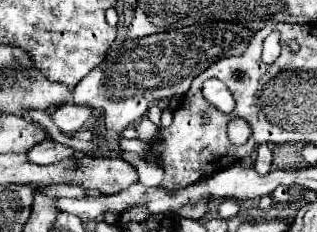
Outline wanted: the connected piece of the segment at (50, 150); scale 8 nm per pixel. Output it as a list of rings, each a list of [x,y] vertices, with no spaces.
[[[44,139],[42,143],[34,145],[28,151],[28,159],[32,159],[32,163],[38,163],[38,165],[50,165],[50,163],[56,163],[62,159],[70,159],[72,155],[76,155],[76,149],[56,143],[52,139]]]

